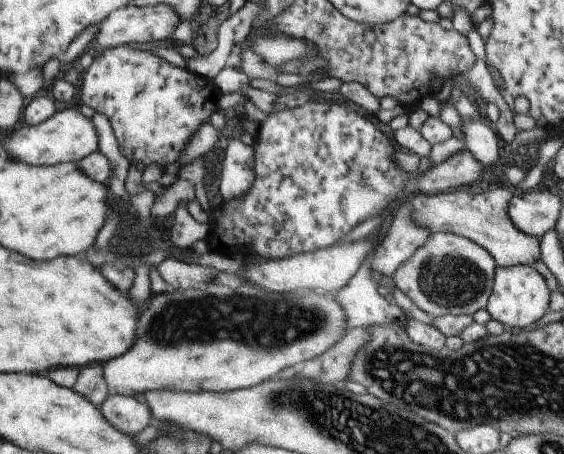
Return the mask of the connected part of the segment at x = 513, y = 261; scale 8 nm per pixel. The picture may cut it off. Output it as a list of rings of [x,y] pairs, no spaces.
[[[502,188],[488,192],[456,190],[433,195],[414,192],[411,196],[410,201],[414,210],[410,216],[416,226],[422,226],[424,230],[430,230],[432,233],[451,232],[469,238],[492,254],[498,267],[532,266],[533,263],[542,261],[540,239],[518,230],[508,216],[508,204],[512,200],[510,190]]]

